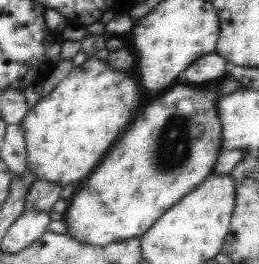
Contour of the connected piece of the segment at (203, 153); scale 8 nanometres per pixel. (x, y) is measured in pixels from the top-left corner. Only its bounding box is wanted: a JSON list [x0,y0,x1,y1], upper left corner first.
[62,84,222,248]

